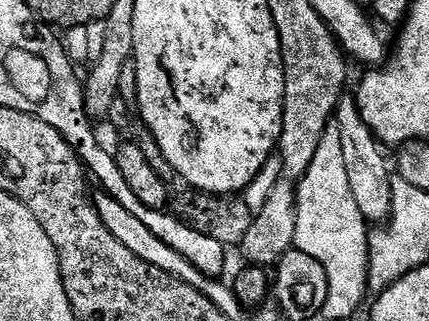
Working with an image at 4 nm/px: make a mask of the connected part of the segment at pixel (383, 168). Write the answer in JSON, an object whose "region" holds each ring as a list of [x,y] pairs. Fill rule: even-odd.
{"region":[[[345,93],[340,96],[334,122],[338,125],[338,137],[342,137],[342,161],[346,164],[350,193],[354,193],[354,205],[358,205],[358,209],[369,224],[383,224],[392,213],[392,180],[394,178],[390,159],[384,156],[385,148],[370,129],[370,125],[362,121],[362,113],[358,113],[358,105],[351,94]]]}

